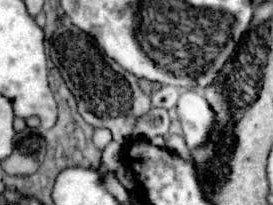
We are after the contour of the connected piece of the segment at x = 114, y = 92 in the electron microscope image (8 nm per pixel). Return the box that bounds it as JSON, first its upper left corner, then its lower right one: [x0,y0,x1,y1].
[49,24,153,142]

